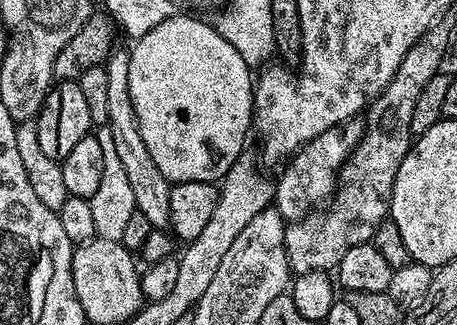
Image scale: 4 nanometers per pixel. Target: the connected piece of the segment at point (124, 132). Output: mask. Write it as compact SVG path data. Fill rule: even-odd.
M113 48L104 65L106 71L107 91L109 94L109 116L106 128L114 139L115 152L122 168L126 171L127 181L134 191L136 211L142 212L149 219L153 229L168 229L170 221L170 191L173 182L158 171L150 151L146 151L146 143L142 143L142 131L138 127L138 119L134 111L134 99L130 99L130 59L129 50Z

